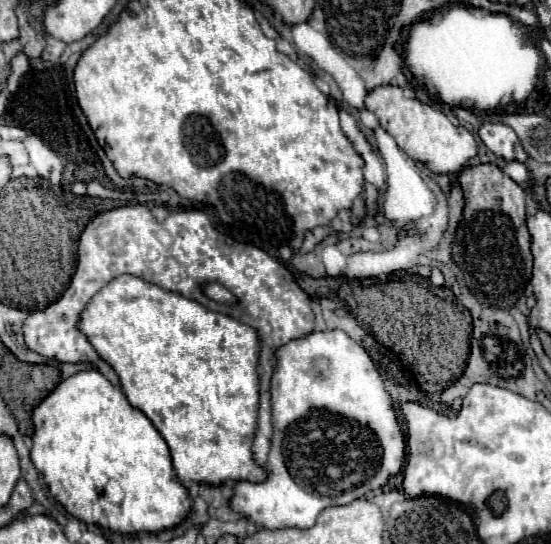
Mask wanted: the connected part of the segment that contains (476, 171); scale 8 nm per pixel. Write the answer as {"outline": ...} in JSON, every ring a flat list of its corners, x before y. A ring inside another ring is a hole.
{"outline":[[496,164,470,166,460,174,466,194,464,218,454,236,454,262,464,272,466,286,474,296,494,308,510,310,526,290,530,274,530,234,526,230,526,194]]}

